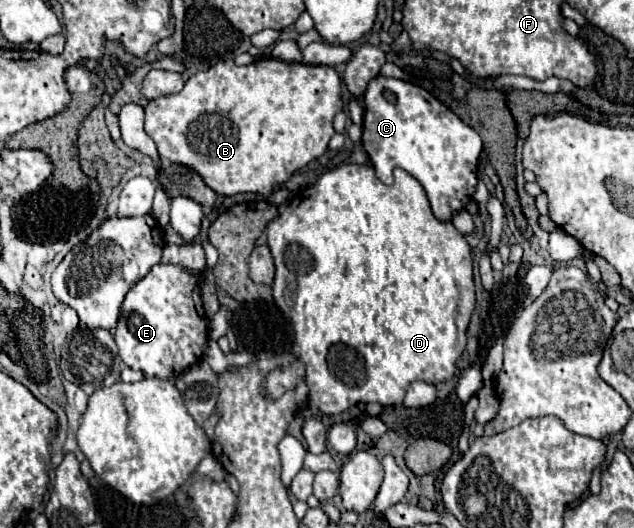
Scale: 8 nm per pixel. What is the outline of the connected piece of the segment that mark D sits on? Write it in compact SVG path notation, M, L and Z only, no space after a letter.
M345 164L327 174L323 174L311 188L299 192L289 206L267 226L267 244L275 260L275 282L273 282L273 298L281 312L291 320L295 330L295 354L307 366L307 388L313 404L323 414L339 414L359 402L379 402L383 406L401 404L405 398L405 390L411 382L423 380L429 384L439 384L443 380L453 378L457 370L457 360L465 348L465 330L469 326L469 318L475 308L475 286L473 286L473 260L471 250L465 236L453 226L439 222L429 206L427 194L423 186L407 172L399 170L395 184L383 184L371 166L361 164Z

